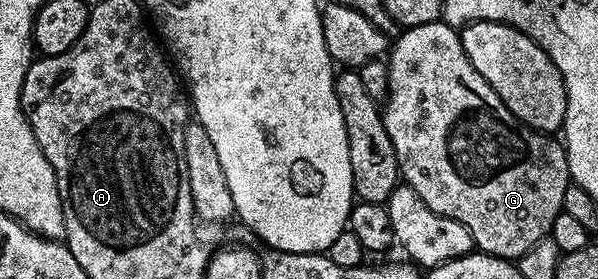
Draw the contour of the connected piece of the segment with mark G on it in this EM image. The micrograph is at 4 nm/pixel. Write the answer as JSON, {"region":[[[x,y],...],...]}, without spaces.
{"region":[[[445,22],[421,24],[415,28],[405,29],[389,45],[386,70],[388,86],[382,108],[384,130],[388,130],[388,138],[392,138],[392,150],[396,150],[401,179],[422,199],[428,206],[428,210],[436,210],[436,214],[460,222],[472,234],[477,251],[484,252],[488,256],[499,256],[502,260],[517,261],[519,256],[532,250],[532,246],[536,246],[536,242],[547,239],[552,222],[556,222],[556,218],[563,211],[564,190],[568,190],[568,186],[572,182],[565,147],[559,141],[557,144],[553,135],[538,132],[535,128],[529,128],[526,124],[519,122],[512,114],[512,110],[508,110],[508,106],[504,106],[504,102],[500,102],[496,90],[492,90],[492,86],[488,86],[488,82],[484,82],[484,78],[478,73],[476,66],[472,66],[462,45],[459,29],[451,28]]]}

